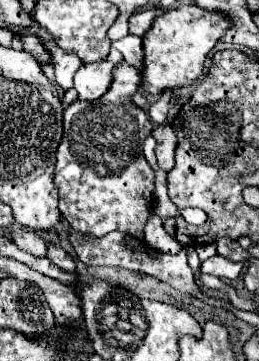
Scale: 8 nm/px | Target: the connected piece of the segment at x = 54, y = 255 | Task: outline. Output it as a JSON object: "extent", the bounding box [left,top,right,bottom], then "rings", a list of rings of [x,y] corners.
{"extent":[47,244,77,276],"rings":[[[49,244],[49,256],[47,256],[47,258],[49,258],[53,264],[57,264],[61,270],[65,270],[65,272],[69,272],[69,274],[75,274],[75,276],[77,276],[75,266],[73,266],[73,258],[71,258],[63,248]]]}

